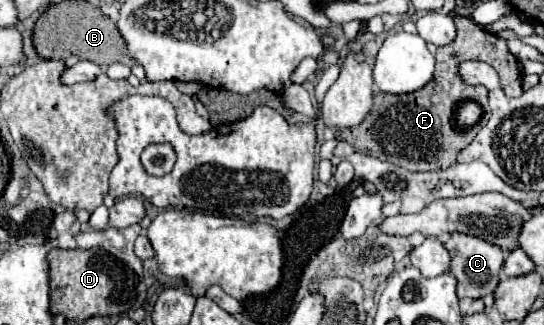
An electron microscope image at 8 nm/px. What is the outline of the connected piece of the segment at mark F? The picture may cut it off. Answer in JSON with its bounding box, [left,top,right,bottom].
[338,17,524,171]

